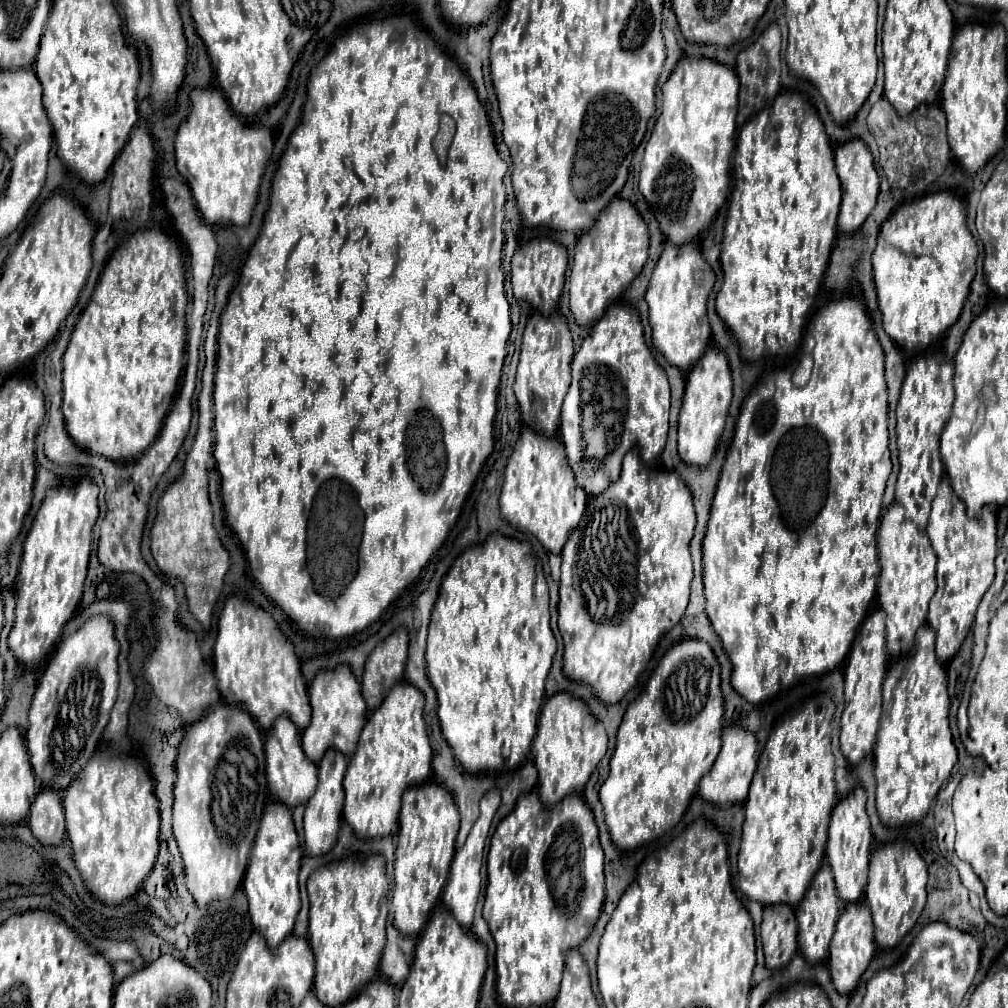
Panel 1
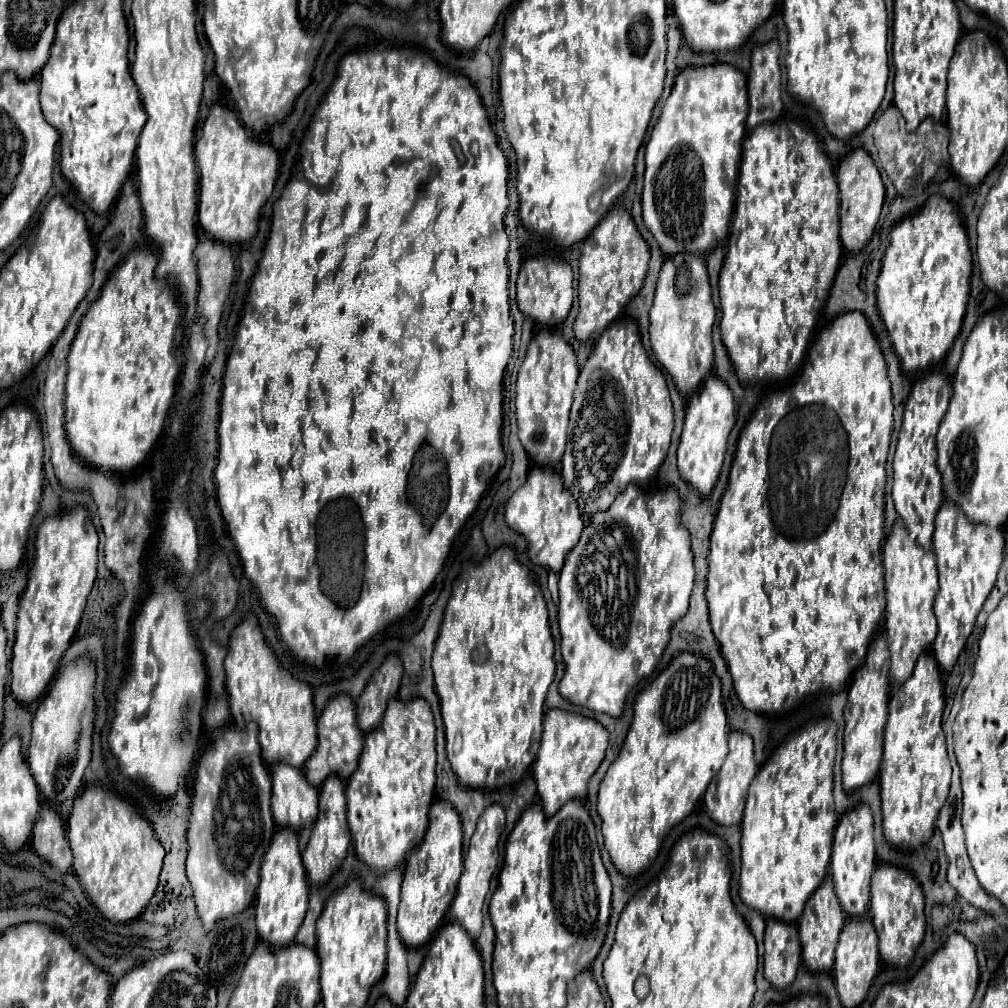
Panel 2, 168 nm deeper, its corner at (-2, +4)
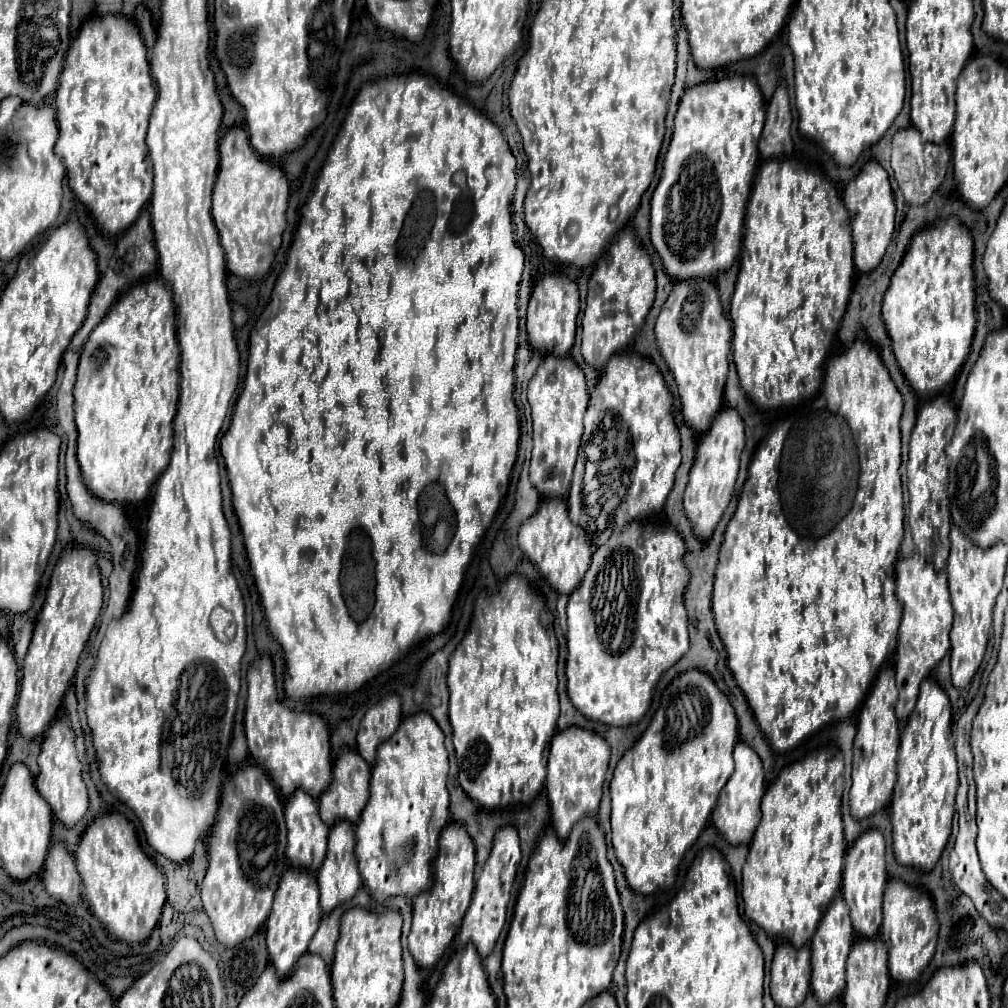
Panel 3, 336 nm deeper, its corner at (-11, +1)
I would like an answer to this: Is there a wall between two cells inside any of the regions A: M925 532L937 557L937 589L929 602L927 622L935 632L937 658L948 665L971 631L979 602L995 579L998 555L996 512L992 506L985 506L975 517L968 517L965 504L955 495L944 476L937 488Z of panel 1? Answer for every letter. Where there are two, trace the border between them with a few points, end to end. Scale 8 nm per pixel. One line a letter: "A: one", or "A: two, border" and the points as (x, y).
A: one

